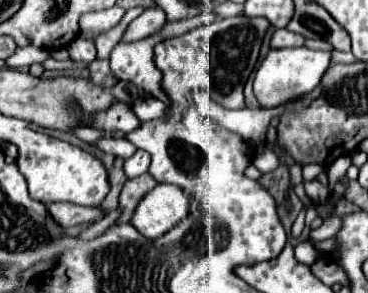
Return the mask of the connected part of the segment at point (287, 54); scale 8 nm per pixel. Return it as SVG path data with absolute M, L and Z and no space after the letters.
M294 47L294 49L272 49L268 51L266 59L256 71L254 77L254 95L258 103L266 109L278 107L290 99L298 99L306 93L310 93L322 79L330 65L330 53L326 51L312 51L306 47Z

